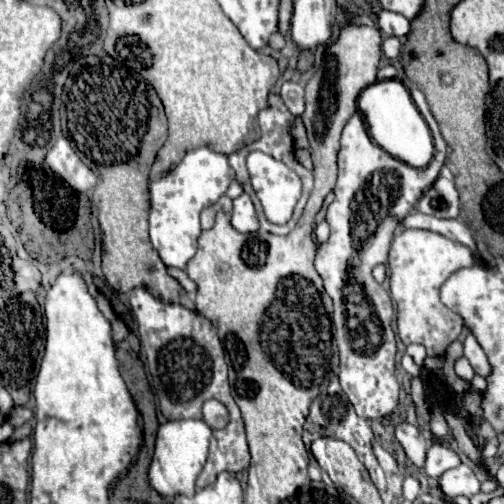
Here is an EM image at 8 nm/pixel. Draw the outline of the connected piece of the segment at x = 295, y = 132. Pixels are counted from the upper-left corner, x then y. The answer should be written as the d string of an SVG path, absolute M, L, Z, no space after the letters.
M296 118L294 126L292 126L292 136L294 136L294 140L296 140L296 146L300 146L300 148L308 148L308 138L306 138L304 126L300 124L300 118Z

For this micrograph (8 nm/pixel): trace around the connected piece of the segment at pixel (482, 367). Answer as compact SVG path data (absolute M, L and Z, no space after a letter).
M468 332L466 340L464 340L464 356L470 360L470 364L472 364L472 368L474 368L476 374L480 374L484 378L488 376L488 372L490 372L488 358L486 358L484 350L480 348L480 344L476 342L476 338L474 338L472 332Z

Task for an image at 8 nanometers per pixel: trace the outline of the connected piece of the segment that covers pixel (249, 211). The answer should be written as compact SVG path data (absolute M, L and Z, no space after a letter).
M244 192L242 196L234 198L234 208L230 214L230 222L238 232L256 232L258 230L258 220L256 220L256 212L252 206L250 196Z

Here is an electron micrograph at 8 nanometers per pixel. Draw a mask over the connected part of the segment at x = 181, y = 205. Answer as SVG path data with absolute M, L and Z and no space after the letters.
M208 146L194 148L160 180L150 182L150 240L158 250L162 262L174 268L186 268L198 248L198 216L204 208L212 206L232 182L232 168L224 154Z

